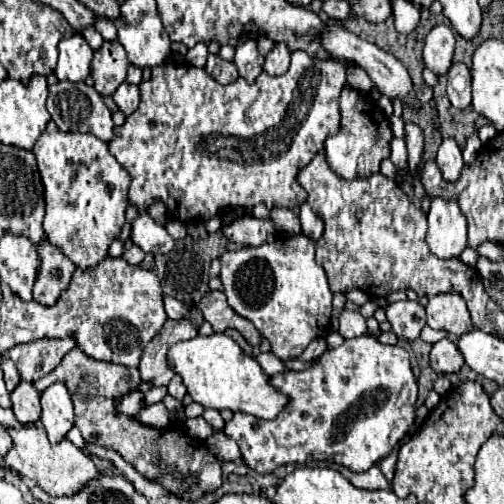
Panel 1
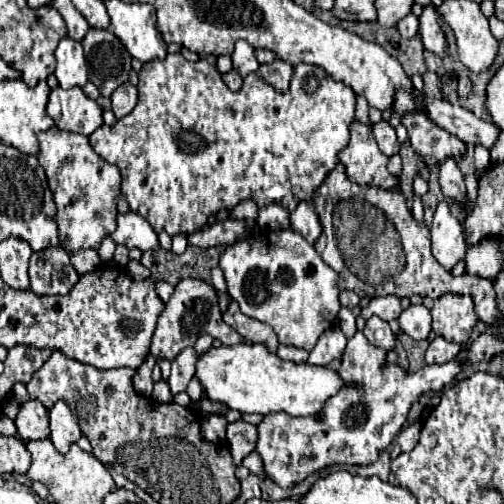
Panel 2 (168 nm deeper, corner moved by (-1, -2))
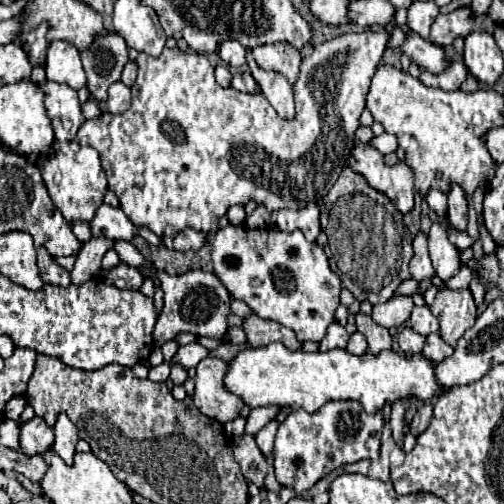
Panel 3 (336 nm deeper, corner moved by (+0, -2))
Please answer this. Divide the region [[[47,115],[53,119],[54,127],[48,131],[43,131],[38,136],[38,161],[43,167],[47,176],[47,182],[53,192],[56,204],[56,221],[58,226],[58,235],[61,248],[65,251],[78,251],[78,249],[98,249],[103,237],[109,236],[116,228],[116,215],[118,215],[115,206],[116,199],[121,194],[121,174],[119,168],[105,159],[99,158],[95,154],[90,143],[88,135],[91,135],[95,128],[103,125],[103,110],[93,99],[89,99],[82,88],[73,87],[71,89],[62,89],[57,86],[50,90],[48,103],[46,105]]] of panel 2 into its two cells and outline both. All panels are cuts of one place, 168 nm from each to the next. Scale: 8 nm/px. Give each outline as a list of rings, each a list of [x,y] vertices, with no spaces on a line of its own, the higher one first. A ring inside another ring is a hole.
[[[57,86],[50,90],[46,111],[55,127],[71,133],[88,136],[104,124],[102,108],[79,87],[65,90]]]
[[[53,127],[38,136],[38,161],[47,176],[56,204],[56,221],[61,248],[65,251],[98,249],[103,237],[116,228],[116,199],[121,194],[119,168],[95,154],[88,136]]]

